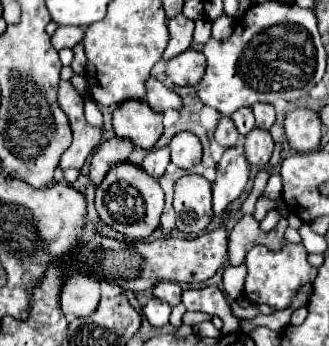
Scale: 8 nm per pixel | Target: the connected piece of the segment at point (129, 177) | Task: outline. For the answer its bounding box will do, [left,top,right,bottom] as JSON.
[96,163,164,239]

